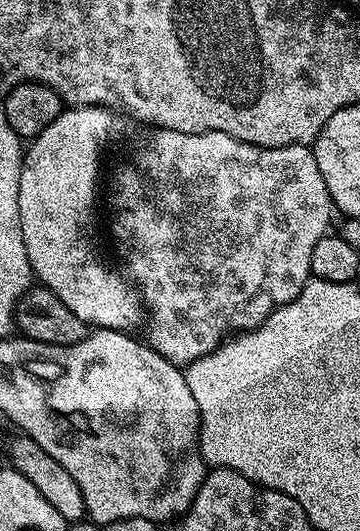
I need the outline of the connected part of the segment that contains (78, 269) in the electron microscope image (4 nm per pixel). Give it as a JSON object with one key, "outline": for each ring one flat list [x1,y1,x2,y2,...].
{"outline":[[73,107,60,112,60,115,54,121,50,121,50,125,46,125,46,129,42,129,42,133,36,136,27,144,24,153,24,164,20,170,20,184,16,192,16,210,18,218,22,225,22,237,26,245,26,253,28,260,32,266,32,274,43,286,48,287,54,293,54,297,58,297,58,301,62,301,62,305,66,305,66,309,70,309,70,313,74,313,74,317,78,317,84,323,91,325,93,328,99,329,108,327,112,331,131,332,132,327,141,326,142,323,142,300,139,291,135,286,119,270,111,271,102,260,96,256,96,247,92,244,92,210,96,207,96,182,100,179,100,150,104,147,104,142,111,137,116,131,116,119,111,110,106,107]]}

